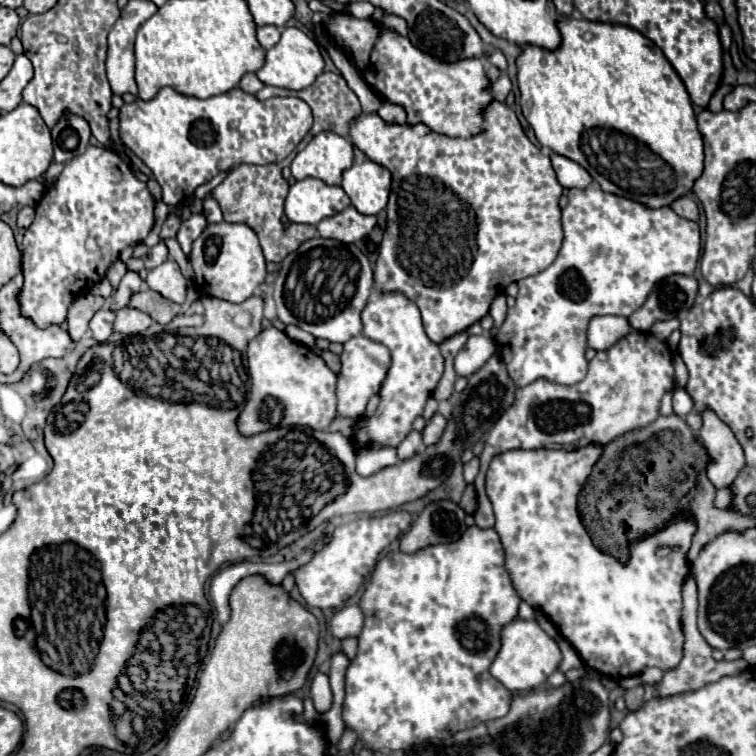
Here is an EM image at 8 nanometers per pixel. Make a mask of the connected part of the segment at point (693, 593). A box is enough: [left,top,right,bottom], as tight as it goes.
[658,578,744,696]

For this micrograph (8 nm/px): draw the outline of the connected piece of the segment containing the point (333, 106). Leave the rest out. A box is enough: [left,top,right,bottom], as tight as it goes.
[256,72,362,152]

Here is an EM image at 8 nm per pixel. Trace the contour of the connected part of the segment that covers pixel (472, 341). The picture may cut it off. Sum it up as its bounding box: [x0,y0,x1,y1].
[454,334,496,376]

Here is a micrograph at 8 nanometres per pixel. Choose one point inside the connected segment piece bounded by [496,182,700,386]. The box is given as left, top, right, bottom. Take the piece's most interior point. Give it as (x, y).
(614, 251)

